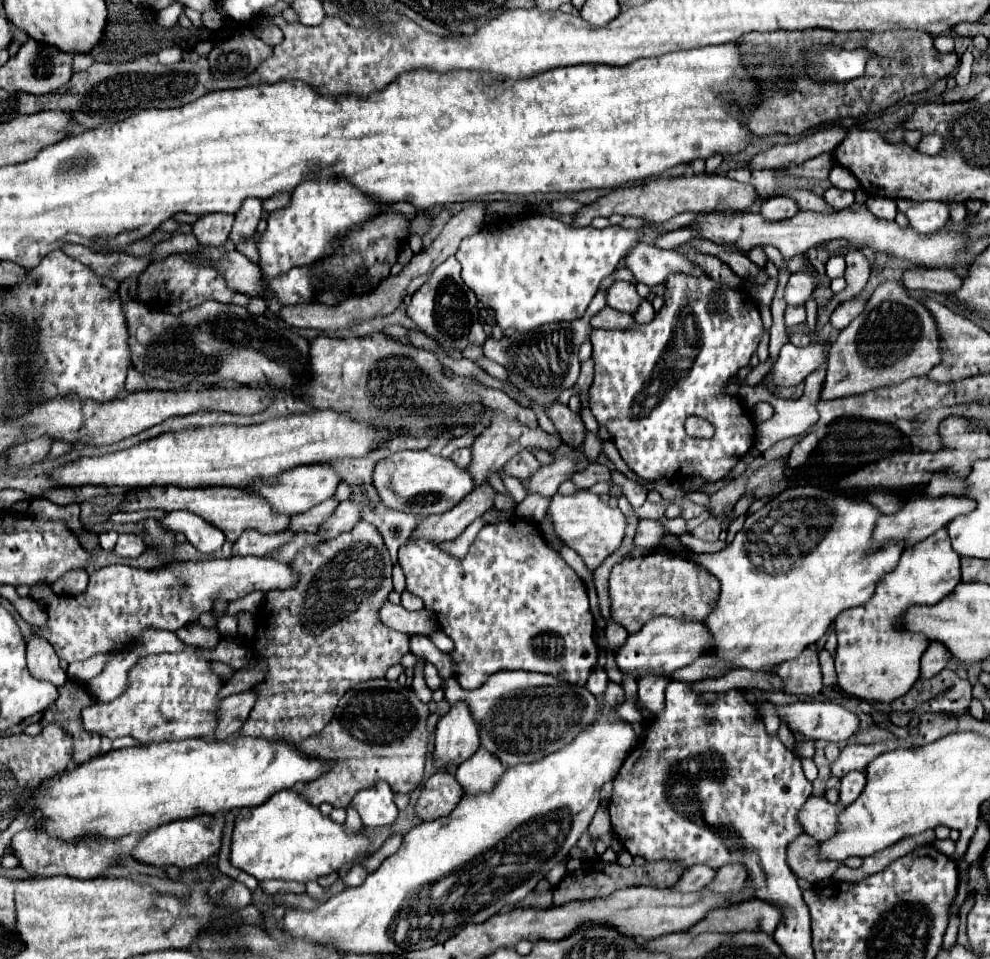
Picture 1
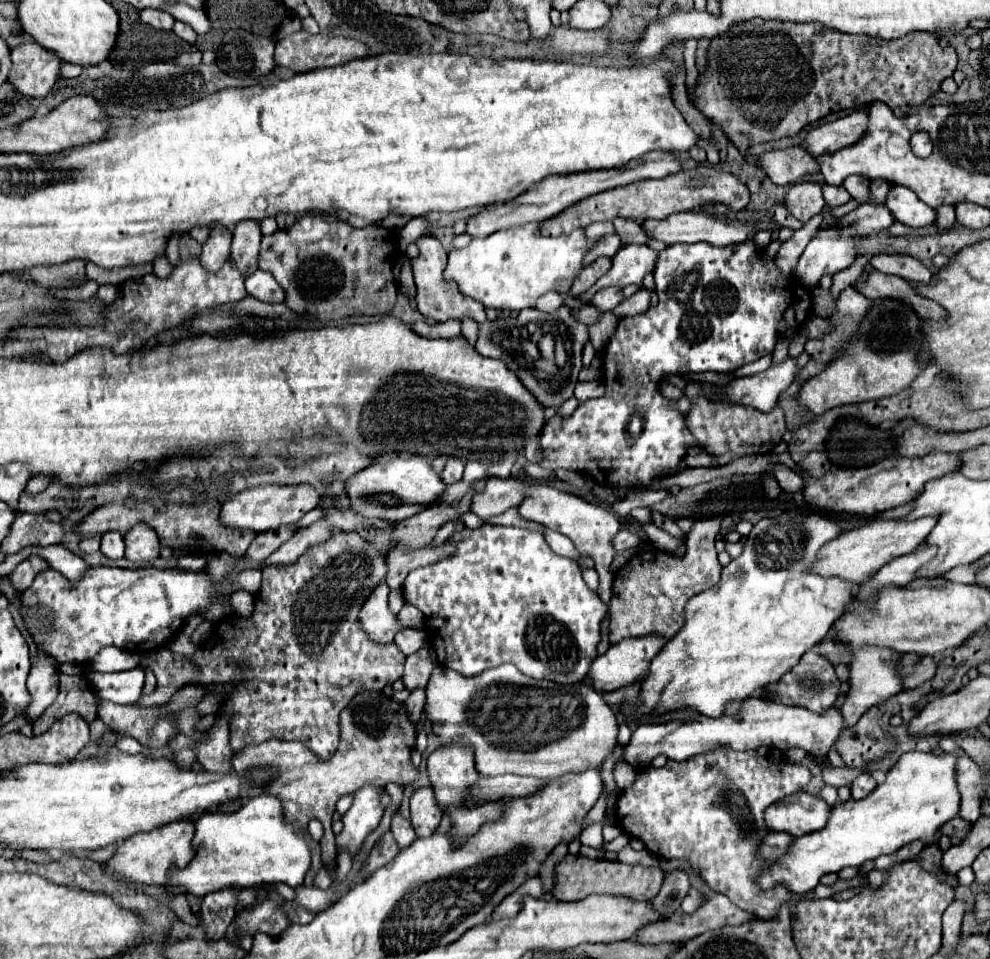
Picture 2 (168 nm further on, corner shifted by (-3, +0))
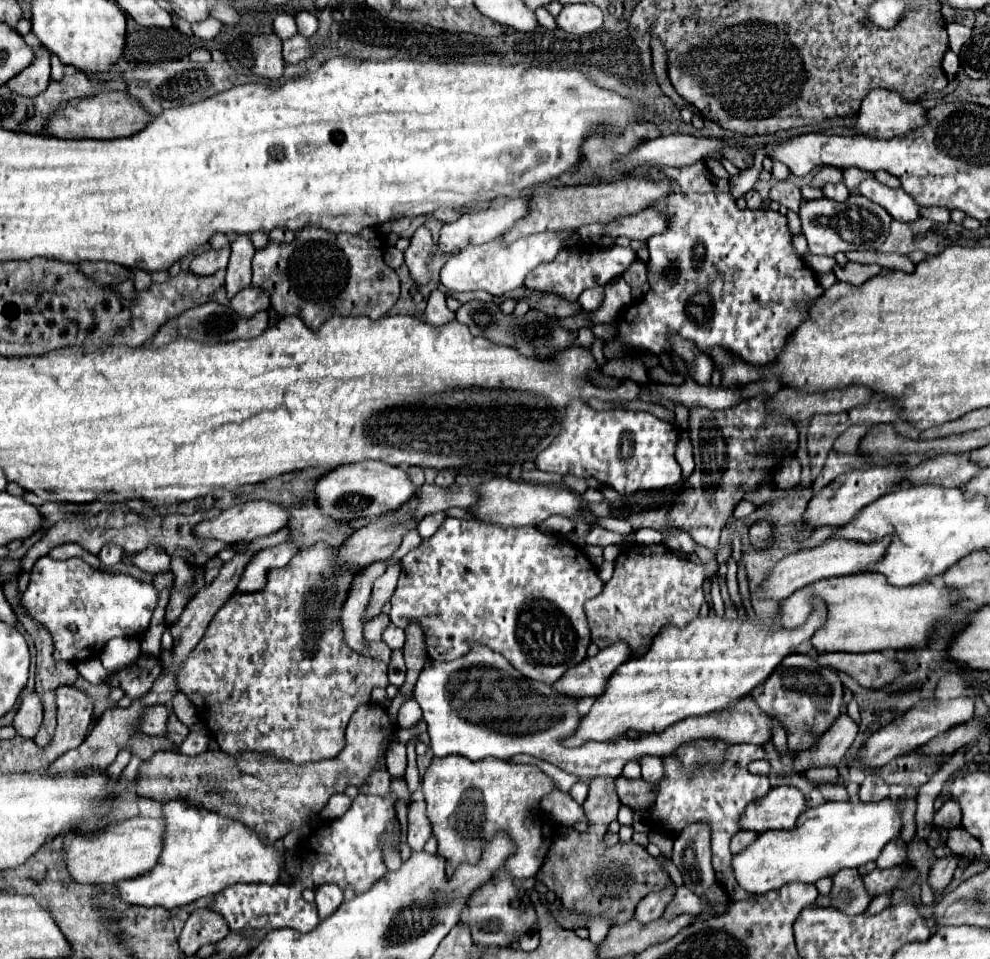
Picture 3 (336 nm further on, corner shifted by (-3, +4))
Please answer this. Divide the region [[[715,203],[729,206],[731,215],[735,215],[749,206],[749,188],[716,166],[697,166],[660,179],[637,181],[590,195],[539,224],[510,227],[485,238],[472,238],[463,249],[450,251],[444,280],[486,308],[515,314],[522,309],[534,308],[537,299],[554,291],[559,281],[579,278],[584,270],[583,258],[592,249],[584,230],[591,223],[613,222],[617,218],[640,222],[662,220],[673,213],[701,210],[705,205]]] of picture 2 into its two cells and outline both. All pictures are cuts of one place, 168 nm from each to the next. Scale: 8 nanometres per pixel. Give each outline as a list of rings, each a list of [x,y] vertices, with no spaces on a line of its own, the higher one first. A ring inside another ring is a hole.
[[[706,166],[681,170],[678,173],[661,177],[660,179],[646,179],[630,183],[629,185],[602,191],[590,195],[586,199],[577,201],[558,215],[538,224],[536,234],[544,236],[558,236],[568,234],[577,228],[587,228],[595,222],[613,222],[617,218],[626,220],[645,221],[647,219],[662,220],[689,210],[701,210],[705,205],[725,204],[735,215],[745,209],[750,203],[750,192],[747,185],[738,181],[729,172],[720,171],[716,166]]]
[[[538,224],[520,225],[510,229],[499,230],[485,238],[472,238],[463,249],[453,249],[448,254],[448,263],[444,270],[444,280],[457,286],[466,297],[481,302],[486,308],[510,311],[515,314],[522,309],[534,308],[537,299],[554,291],[561,280],[576,280],[584,270],[583,258],[591,251],[591,245],[584,228],[577,228],[568,234],[558,236],[537,235]]]

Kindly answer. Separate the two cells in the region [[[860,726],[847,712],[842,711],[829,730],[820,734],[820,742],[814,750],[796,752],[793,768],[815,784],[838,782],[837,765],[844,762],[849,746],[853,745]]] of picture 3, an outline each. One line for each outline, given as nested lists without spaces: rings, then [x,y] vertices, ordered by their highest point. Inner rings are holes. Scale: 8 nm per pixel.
[[[842,711],[829,730],[820,734],[820,742],[814,750],[796,752],[793,757],[793,768],[799,773],[804,773],[813,766],[832,766],[844,762],[844,756],[849,746],[853,745],[860,726],[847,712]]]
[[[813,766],[804,772],[805,777],[816,787],[824,783],[838,782],[838,769],[832,766]]]

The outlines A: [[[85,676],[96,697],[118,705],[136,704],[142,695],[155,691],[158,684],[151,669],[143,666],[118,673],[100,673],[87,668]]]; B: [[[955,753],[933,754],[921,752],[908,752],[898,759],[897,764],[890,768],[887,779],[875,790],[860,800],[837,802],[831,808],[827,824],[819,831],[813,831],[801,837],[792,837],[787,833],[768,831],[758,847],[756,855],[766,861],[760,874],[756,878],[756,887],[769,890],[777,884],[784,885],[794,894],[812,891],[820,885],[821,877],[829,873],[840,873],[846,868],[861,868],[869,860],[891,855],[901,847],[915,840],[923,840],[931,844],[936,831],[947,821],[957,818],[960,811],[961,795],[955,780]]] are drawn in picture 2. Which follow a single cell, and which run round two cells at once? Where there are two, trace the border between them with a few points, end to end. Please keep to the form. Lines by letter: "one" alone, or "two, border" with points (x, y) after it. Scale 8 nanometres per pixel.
A: two, border (139, 668), (144, 671), (142, 694)
B: two, border (793, 838), (787, 850), (781, 856), (767, 863)

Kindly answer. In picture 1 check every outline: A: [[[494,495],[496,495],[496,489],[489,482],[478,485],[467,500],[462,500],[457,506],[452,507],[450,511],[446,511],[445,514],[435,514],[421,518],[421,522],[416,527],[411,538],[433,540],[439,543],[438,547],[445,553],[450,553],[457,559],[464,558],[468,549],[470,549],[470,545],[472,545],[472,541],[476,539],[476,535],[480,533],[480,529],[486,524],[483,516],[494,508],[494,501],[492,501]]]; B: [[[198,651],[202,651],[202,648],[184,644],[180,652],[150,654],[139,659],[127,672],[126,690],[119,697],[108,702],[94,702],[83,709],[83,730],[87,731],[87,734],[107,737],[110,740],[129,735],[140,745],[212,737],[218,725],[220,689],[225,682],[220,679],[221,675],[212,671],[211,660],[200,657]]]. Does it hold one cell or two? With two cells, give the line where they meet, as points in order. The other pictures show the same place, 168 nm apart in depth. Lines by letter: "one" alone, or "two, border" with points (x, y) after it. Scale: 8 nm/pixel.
A: two, border (482, 517), (477, 516), (454, 538), (442, 540), (439, 543)
B: one

